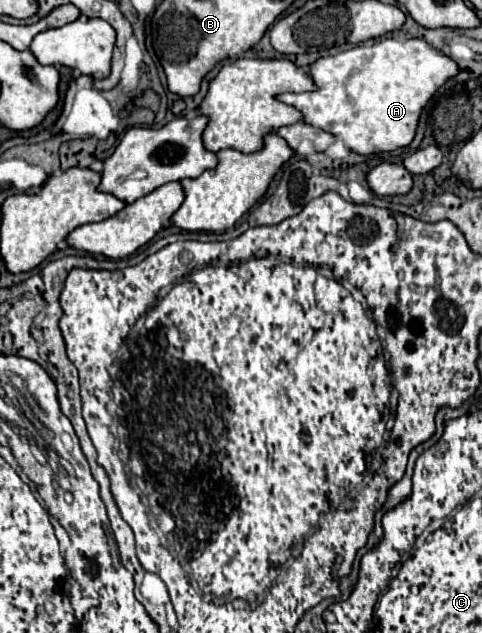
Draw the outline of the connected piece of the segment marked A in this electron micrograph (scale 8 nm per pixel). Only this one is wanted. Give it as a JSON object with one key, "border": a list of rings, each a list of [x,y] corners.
{"border":[[[384,38],[384,40],[376,40],[374,44],[360,44],[336,56],[318,58],[314,64],[310,64],[308,74],[312,76],[316,90],[298,92],[298,94],[296,92],[280,94],[278,100],[298,108],[306,124],[330,132],[332,136],[342,140],[348,150],[358,154],[380,154],[380,152],[404,148],[412,142],[422,108],[448,78],[458,74],[458,66],[452,58],[432,50],[424,40]]]}

